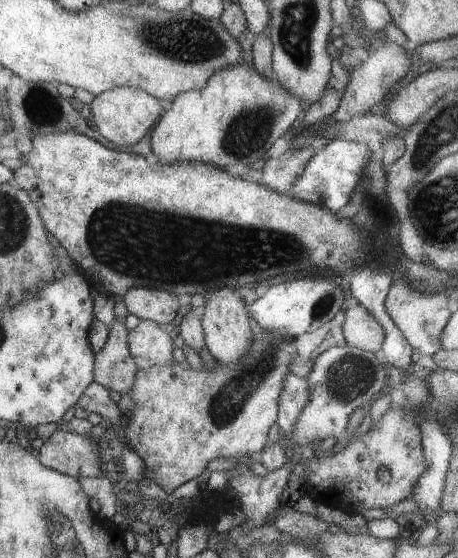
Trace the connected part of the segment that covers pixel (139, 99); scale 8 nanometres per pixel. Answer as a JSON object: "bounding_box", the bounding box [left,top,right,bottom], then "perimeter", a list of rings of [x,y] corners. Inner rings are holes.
{"bounding_box":[88,87,162,146],"perimeter":[[[114,87],[97,94],[88,105],[91,117],[100,136],[116,146],[128,146],[138,142],[161,115],[162,108],[157,98],[140,89]]]}

